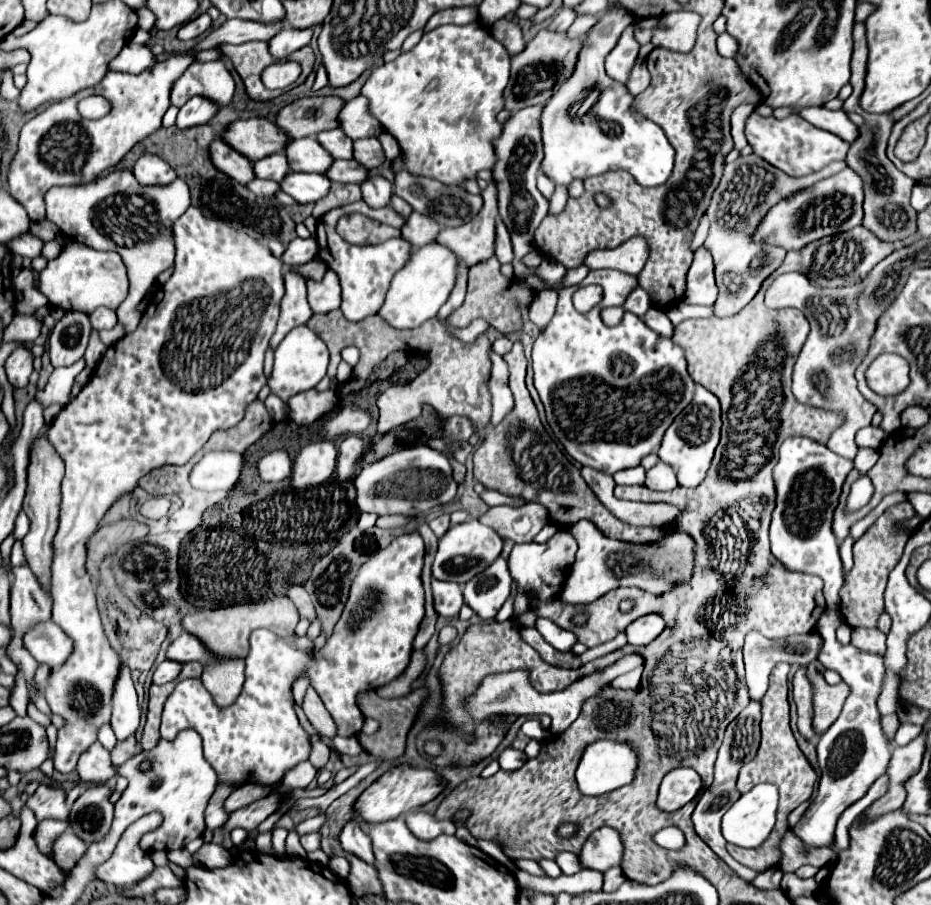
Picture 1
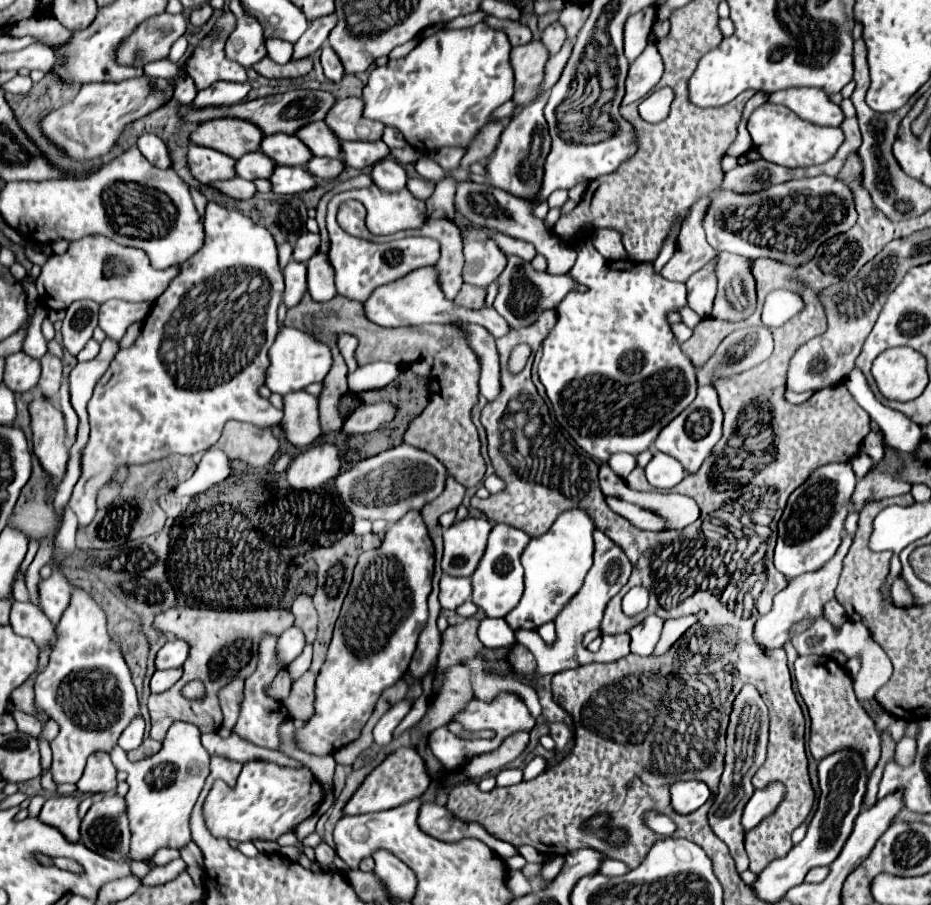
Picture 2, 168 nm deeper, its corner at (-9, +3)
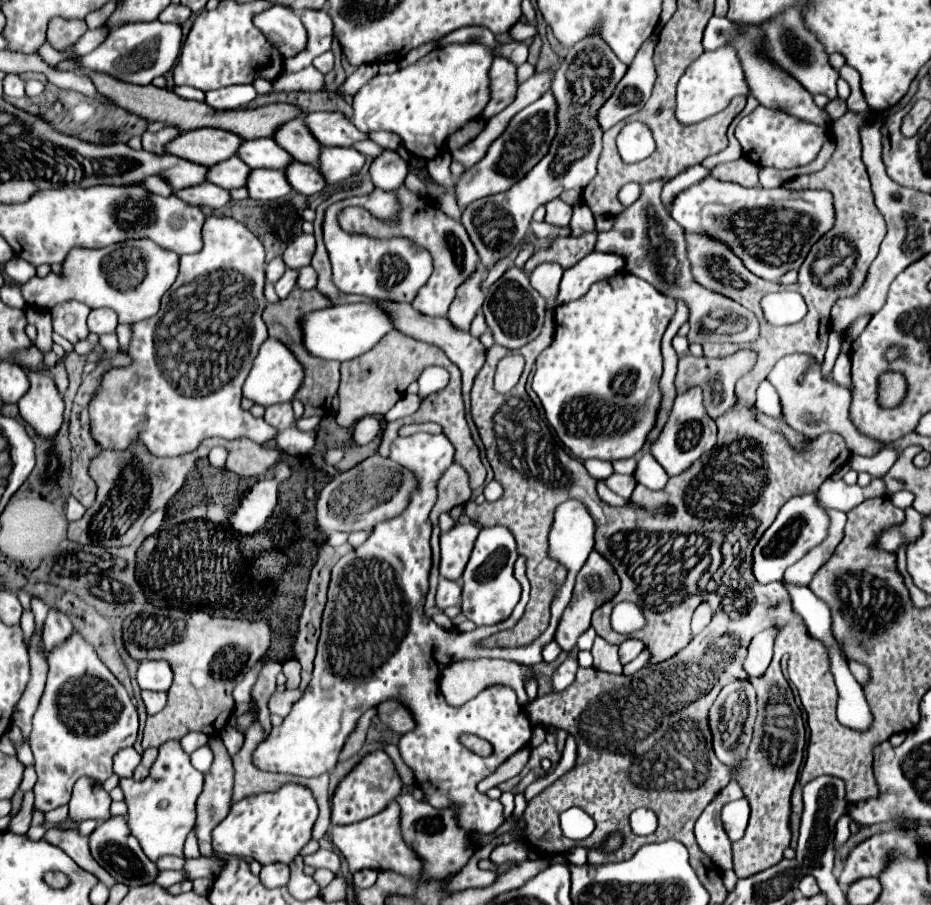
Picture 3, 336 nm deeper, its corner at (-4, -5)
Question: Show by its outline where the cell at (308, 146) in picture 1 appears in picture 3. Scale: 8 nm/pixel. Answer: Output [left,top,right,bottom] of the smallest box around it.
[237,138,291,170]

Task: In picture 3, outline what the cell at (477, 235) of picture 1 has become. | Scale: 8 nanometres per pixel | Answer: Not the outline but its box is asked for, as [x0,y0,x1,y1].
[447,266,487,332]

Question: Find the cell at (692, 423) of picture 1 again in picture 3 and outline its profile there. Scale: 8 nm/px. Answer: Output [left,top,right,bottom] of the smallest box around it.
[651,386,717,476]

